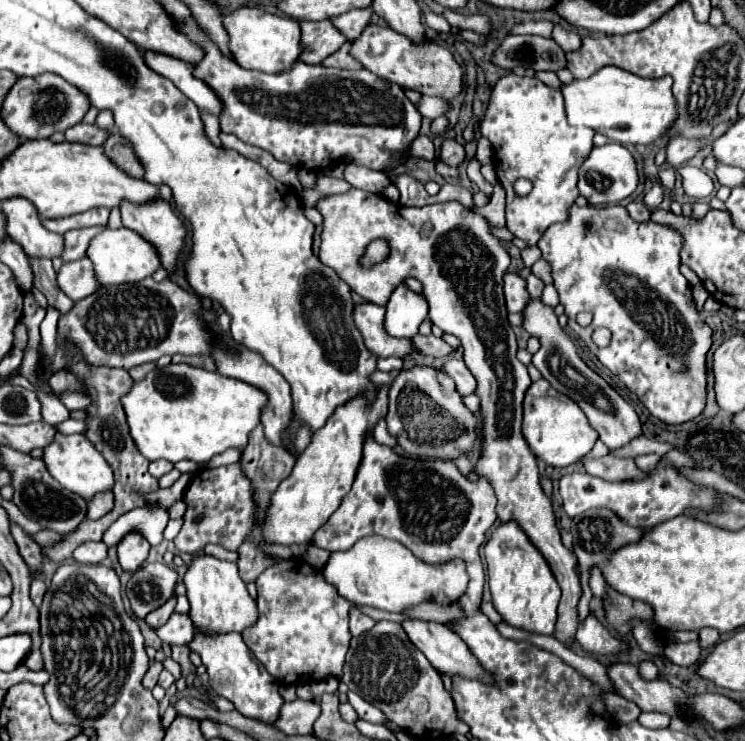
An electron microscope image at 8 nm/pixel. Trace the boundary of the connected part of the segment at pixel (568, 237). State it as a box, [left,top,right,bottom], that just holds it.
[538,206,712,424]

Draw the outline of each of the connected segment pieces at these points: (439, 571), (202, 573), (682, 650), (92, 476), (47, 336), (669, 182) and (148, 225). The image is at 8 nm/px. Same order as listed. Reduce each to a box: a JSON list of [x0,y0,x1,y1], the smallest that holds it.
[[322,536,468,612],[184,556,258,634],[664,640,700,666],[42,432,114,500],[40,306,60,356],[659,168,675,201],[120,200,186,278]]

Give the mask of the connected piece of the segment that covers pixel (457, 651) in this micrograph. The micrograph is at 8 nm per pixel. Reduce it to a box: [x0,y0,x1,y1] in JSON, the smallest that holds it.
[402,620,490,682]

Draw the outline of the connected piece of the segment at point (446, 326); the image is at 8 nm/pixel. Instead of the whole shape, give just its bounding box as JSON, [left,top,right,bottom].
[316,188,582,646]

